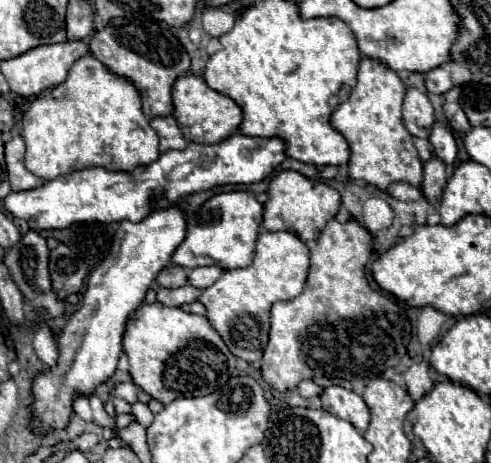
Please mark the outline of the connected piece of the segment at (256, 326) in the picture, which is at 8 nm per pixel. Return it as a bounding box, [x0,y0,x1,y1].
[199,231,309,363]

